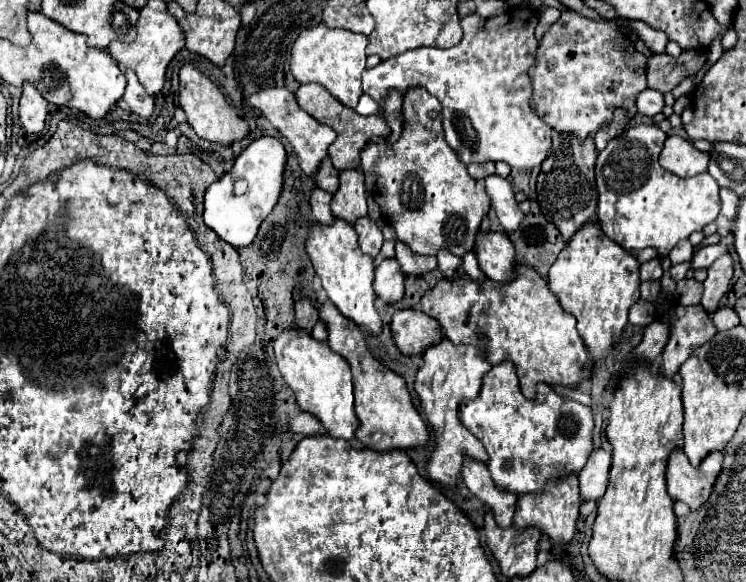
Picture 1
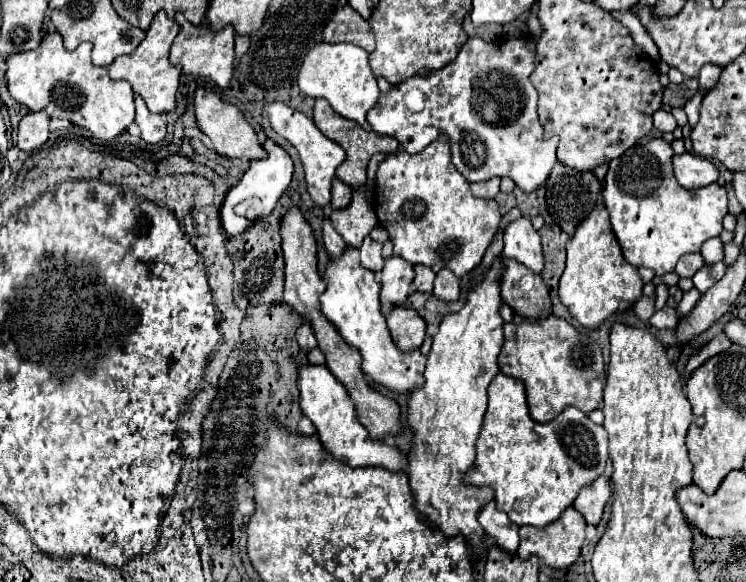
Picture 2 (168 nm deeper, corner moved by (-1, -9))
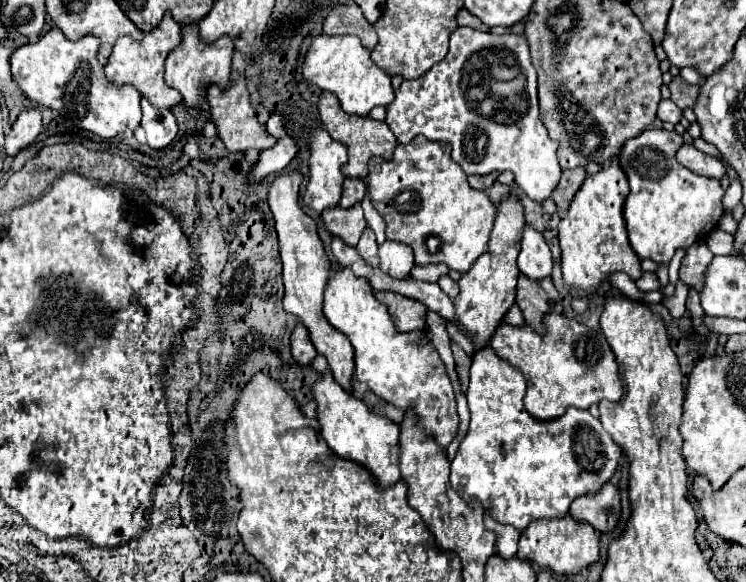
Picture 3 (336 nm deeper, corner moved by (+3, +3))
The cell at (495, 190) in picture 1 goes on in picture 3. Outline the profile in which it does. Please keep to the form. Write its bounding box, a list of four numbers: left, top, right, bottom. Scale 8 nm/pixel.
[518,224,552,280]

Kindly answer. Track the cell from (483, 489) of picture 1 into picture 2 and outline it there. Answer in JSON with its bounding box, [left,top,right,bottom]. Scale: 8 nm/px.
[478,502,518,554]

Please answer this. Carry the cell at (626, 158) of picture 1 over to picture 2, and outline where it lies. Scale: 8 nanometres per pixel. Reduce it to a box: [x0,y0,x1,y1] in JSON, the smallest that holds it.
[604,138,728,276]

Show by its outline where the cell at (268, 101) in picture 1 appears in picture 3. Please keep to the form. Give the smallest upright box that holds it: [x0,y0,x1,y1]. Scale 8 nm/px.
[304,128,348,212]

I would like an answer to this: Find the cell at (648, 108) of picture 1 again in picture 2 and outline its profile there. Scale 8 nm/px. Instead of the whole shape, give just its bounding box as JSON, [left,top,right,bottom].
[654,108,678,132]

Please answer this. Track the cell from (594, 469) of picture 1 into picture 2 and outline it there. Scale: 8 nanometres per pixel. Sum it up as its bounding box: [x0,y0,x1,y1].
[574,476,612,526]

